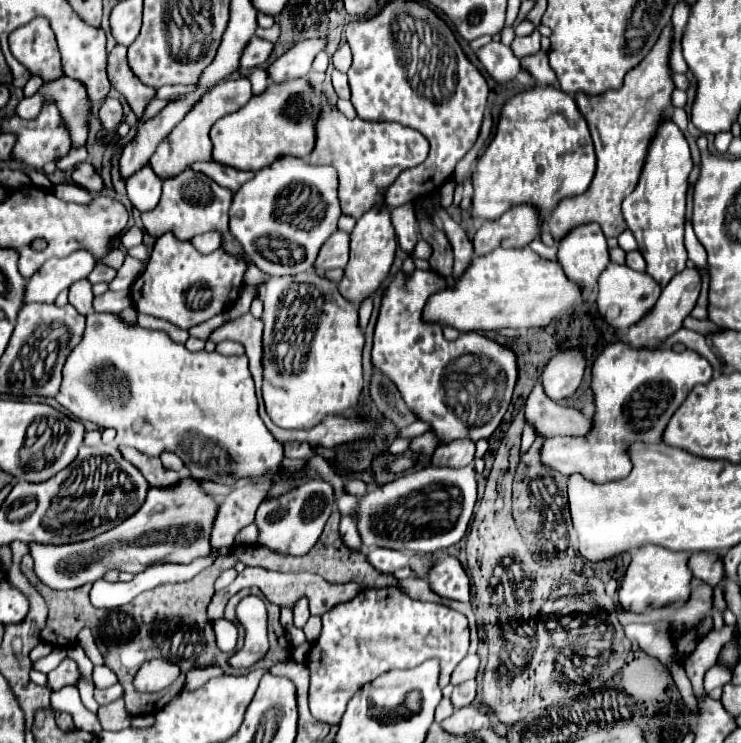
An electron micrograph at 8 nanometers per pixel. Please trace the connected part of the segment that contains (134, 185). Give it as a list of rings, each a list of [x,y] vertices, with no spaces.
[[[143,167],[141,171],[137,171],[127,179],[127,197],[131,205],[141,213],[151,211],[159,203],[161,181],[149,167]]]

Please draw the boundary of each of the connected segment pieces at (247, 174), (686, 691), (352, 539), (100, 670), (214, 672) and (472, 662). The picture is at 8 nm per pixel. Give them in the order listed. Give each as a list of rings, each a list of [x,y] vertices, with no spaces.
[[[195,163],[191,165],[195,171],[203,171],[205,175],[209,175],[217,185],[231,189],[233,193],[249,179],[253,179],[253,171],[233,171],[233,167],[221,167],[221,163]]]
[[[674,664],[671,671],[673,680],[681,694],[683,702],[687,705],[687,708],[689,707],[691,713],[697,714],[699,711],[698,702],[694,696],[691,682],[687,677],[684,667],[679,664]]]
[[[341,517],[341,527],[339,527],[339,535],[343,539],[343,545],[351,551],[361,551],[361,539],[357,535],[357,527],[353,527],[353,519],[349,517]]]
[[[99,665],[93,669],[93,683],[97,689],[105,689],[105,687],[111,687],[113,683],[117,683],[117,676],[109,667]]]
[[[218,665],[204,668],[194,667],[186,674],[184,688],[189,689],[189,691],[195,691],[195,689],[203,686],[209,679],[217,677],[217,675],[223,675],[223,671],[219,669]]]
[[[469,653],[451,673],[451,685],[459,685],[467,679],[475,679],[477,669],[479,669],[479,657],[475,653]]]

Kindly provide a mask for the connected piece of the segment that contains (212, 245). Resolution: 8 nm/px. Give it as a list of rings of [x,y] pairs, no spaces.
[[[215,231],[197,235],[197,237],[191,239],[191,245],[193,245],[199,253],[211,253],[211,251],[219,249],[219,245],[221,245],[221,235],[217,235]]]

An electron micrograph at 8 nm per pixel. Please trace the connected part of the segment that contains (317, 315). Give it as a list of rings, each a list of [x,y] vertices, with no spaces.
[[[305,271],[305,273],[297,273],[297,275],[287,275],[287,277],[271,277],[269,283],[265,285],[265,295],[263,295],[263,315],[261,315],[265,329],[263,329],[263,401],[265,401],[265,409],[267,415],[271,417],[271,421],[277,427],[283,429],[309,429],[319,425],[327,415],[347,415],[349,409],[353,409],[359,399],[361,399],[361,391],[363,391],[363,371],[361,371],[361,349],[363,349],[363,331],[359,329],[359,319],[357,319],[357,307],[353,307],[339,291],[337,285],[319,277],[315,271]]]

